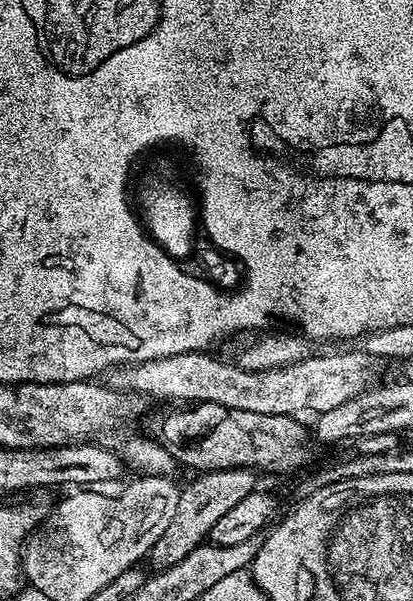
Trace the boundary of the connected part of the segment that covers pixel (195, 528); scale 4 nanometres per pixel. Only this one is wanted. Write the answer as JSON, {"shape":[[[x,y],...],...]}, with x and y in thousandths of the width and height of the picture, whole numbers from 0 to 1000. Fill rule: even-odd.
{"shape":[[[538,779],[523,784],[492,785],[472,790],[470,799],[448,812],[433,817],[433,825],[426,839],[424,854],[416,855],[416,864],[407,869],[404,880],[387,895],[378,899],[370,910],[358,920],[363,935],[370,935],[378,945],[412,945],[436,935],[438,930],[450,928],[465,915],[487,907],[508,890],[511,879],[523,872],[525,864],[545,852],[562,849],[584,830],[596,829],[600,822],[622,814],[622,799],[630,797],[622,784],[608,779]]]}

